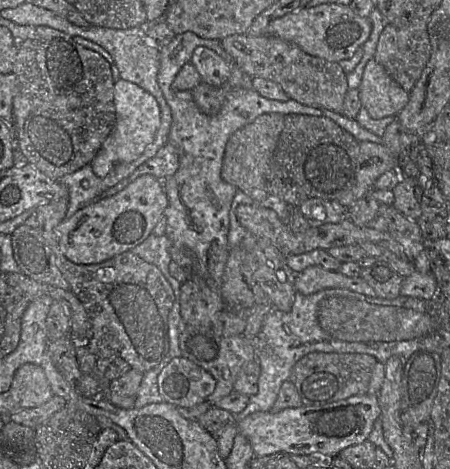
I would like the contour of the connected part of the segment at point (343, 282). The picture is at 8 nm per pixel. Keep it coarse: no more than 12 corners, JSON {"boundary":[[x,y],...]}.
{"boundary":[[319,265],[296,274],[303,295],[341,288],[377,298],[360,276],[347,277]]}

